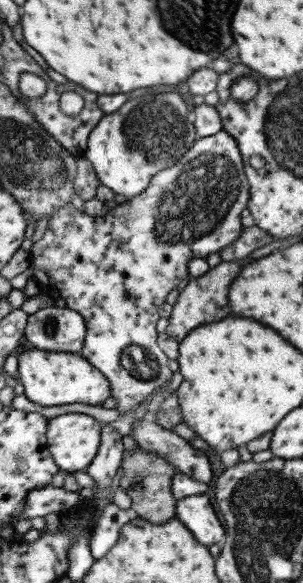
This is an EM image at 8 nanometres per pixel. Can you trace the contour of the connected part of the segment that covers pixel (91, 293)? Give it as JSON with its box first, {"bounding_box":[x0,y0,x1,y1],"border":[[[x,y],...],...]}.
{"bounding_box":[29,131,249,414],"border":[[[218,131],[216,134],[205,137],[197,137],[193,140],[190,148],[176,161],[170,168],[158,171],[154,177],[149,181],[148,187],[140,192],[140,195],[134,198],[127,199],[123,204],[117,205],[114,209],[107,208],[104,216],[87,216],[80,210],[73,208],[71,204],[66,204],[62,208],[58,208],[50,220],[48,220],[44,236],[29,250],[30,266],[34,269],[34,278],[37,281],[37,286],[50,286],[48,290],[56,292],[58,298],[64,300],[65,308],[74,310],[80,314],[84,319],[84,326],[86,327],[86,334],[83,338],[79,355],[83,356],[96,370],[102,373],[102,376],[109,382],[110,397],[116,401],[114,409],[120,411],[120,414],[126,413],[131,408],[136,408],[144,398],[158,389],[158,387],[170,380],[171,374],[168,365],[166,365],[167,356],[156,345],[156,326],[158,316],[158,306],[165,301],[171,300],[176,285],[180,280],[187,279],[190,274],[187,269],[187,262],[194,257],[206,258],[207,255],[218,253],[222,248],[232,243],[238,234],[241,233],[240,213],[247,208],[249,199],[249,186],[245,180],[245,172],[243,171],[243,164],[237,147],[237,142],[227,132]]]}

